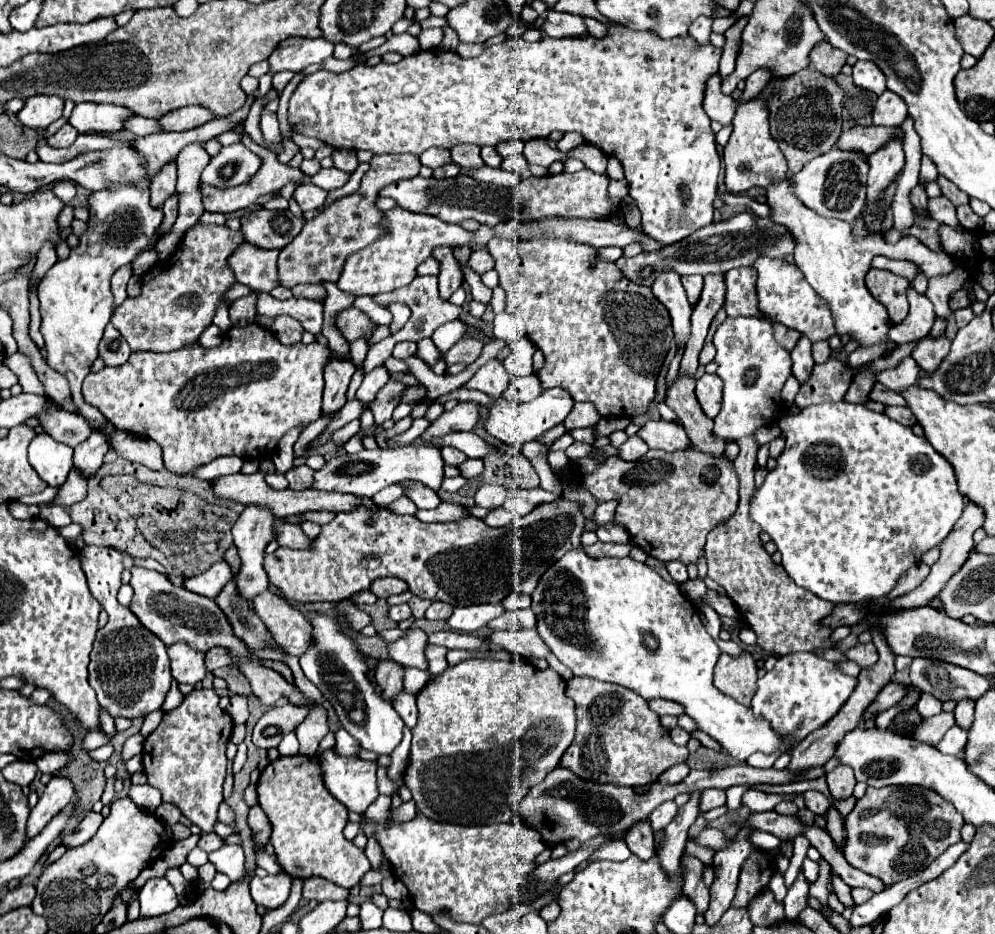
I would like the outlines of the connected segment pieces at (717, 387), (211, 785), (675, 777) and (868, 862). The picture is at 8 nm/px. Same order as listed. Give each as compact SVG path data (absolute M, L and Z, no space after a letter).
M705 373L703 377L697 379L695 395L697 395L697 399L699 399L703 411L709 419L715 419L715 415L719 413L719 401L721 401L721 395L723 395L721 389L723 389L723 383L715 375Z
M215 689L191 691L185 701L163 715L159 727L145 739L143 747L143 765L149 775L149 785L157 787L163 793L163 801L173 803L181 809L181 813L201 831L213 831L217 823L217 807L223 801L223 781L227 773L227 757L225 743L233 731L233 719L219 707L219 695Z
M681 763L681 765L673 765L673 767L671 767L671 769L667 769L665 773L661 773L659 783L663 783L663 785L679 783L679 781L683 781L683 779L687 777L687 773L689 773L689 767L687 767L685 763Z
M919 785L867 787L845 819L847 847L843 853L853 867L879 877L885 885L893 885L925 869L947 847L961 841L963 823L955 807L933 789Z

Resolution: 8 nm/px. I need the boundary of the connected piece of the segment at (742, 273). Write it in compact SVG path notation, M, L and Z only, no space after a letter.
M739 267L739 269L731 269L725 273L725 285L727 285L727 295L725 295L725 309L729 317L741 317L741 315L757 315L761 317L761 313L757 311L757 301L755 301L755 269L751 267Z

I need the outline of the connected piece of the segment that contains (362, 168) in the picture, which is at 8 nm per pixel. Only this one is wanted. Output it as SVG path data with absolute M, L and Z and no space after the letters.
M360 163L359 167L357 167L355 172L351 175L349 181L343 187L332 190L328 193L327 199L323 207L330 205L331 203L333 203L333 201L340 197L349 195L357 191L360 186L361 177L363 177L363 175L369 170L369 168L369 163Z

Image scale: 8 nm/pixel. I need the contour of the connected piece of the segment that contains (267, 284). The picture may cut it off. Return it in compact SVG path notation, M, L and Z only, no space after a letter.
M243 243L243 247L231 255L229 265L239 283L249 285L255 291L271 291L279 285L277 255L279 251L275 249L267 251L251 243Z

